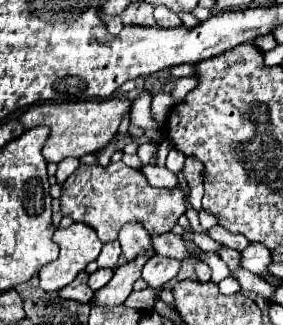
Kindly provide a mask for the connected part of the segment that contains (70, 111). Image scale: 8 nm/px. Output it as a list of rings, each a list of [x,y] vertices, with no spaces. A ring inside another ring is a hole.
[[[114,97],[106,101],[44,102],[42,105],[32,105],[26,113],[22,113],[20,123],[24,125],[24,129],[48,125],[50,134],[42,153],[47,162],[58,164],[64,157],[82,157],[86,153],[102,149],[118,131],[120,119],[128,109],[130,101],[124,97]]]

